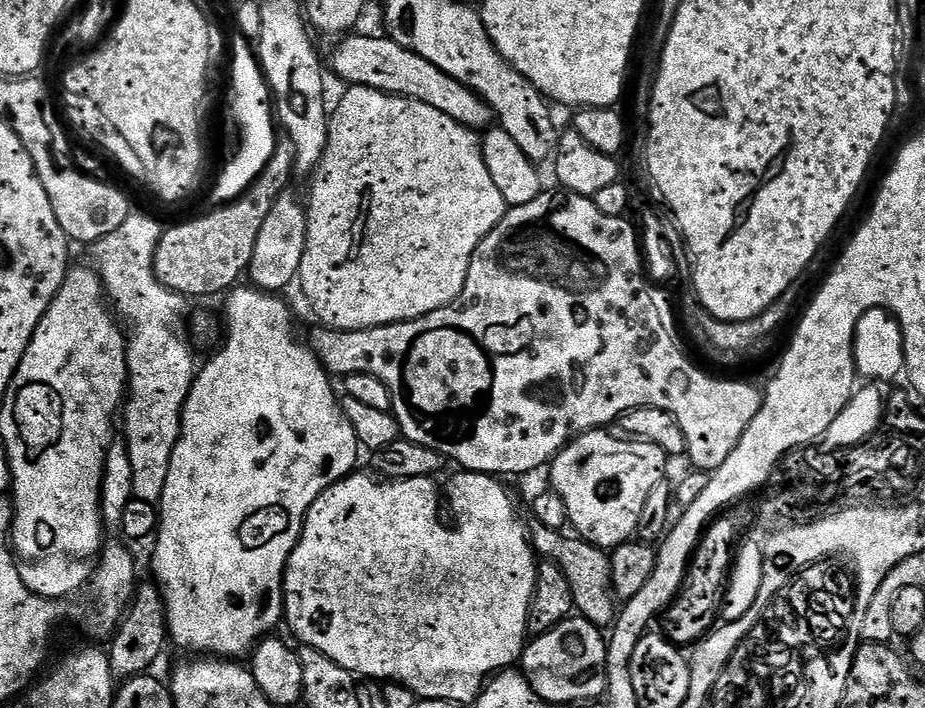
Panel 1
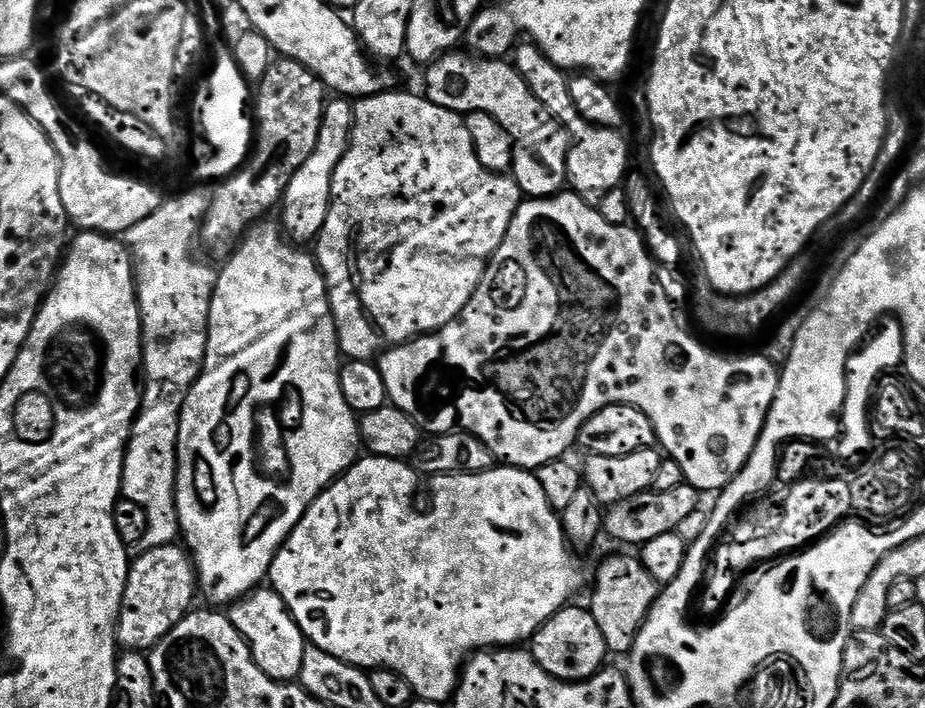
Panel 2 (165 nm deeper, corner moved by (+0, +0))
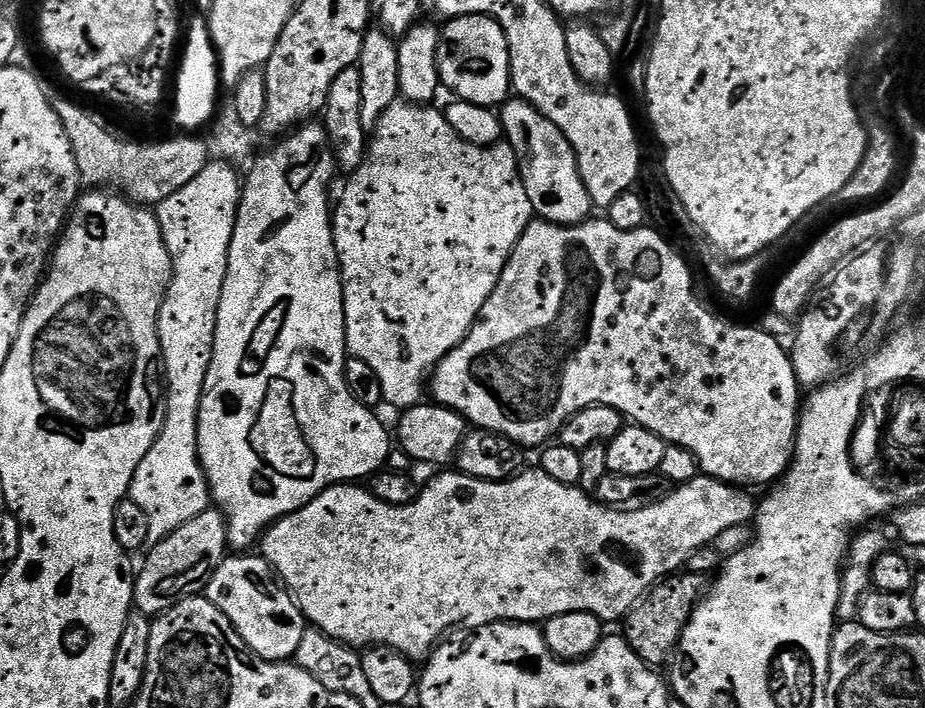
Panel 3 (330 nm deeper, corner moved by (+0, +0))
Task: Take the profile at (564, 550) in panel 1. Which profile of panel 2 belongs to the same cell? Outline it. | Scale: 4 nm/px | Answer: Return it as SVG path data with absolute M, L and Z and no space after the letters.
M635 555L612 556L601 562L596 572L596 585L592 588L590 611L594 622L598 622L598 630L602 630L602 638L606 638L609 653L631 653L634 638L661 591L661 585L656 583L650 570L646 570L646 566Z

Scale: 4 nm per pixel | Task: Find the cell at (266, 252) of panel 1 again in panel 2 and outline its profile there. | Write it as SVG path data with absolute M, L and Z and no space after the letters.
M332 98L324 105L322 126L318 130L318 146L314 146L314 154L302 162L298 174L290 178L290 186L286 186L282 203L278 212L284 215L282 227L295 243L304 246L315 241L320 235L322 226L326 226L326 214L330 214L332 201L332 183L334 170L338 170L338 162L352 145L352 131L354 130L354 104L348 98Z

